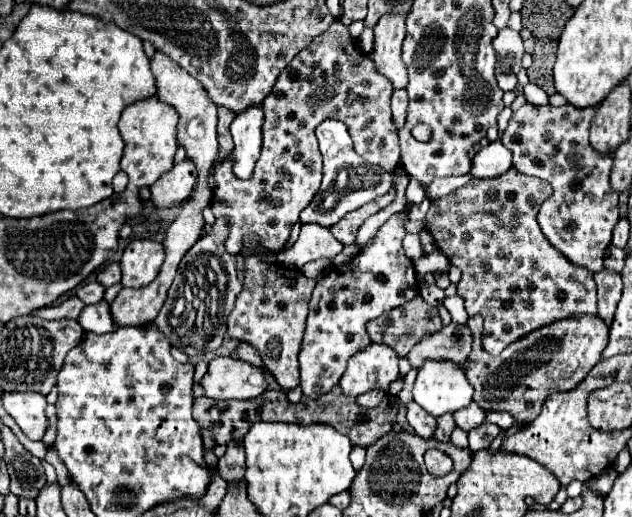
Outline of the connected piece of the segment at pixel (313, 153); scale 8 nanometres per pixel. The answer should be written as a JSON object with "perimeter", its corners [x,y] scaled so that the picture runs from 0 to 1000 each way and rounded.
{"perimeter":[[[530,39],[527,58],[511,62],[489,85],[489,93],[473,101],[457,120],[457,132],[451,132],[451,139],[441,143],[432,178],[426,178],[426,186],[416,193],[416,213],[419,213],[416,290],[403,317],[400,340],[394,348],[375,348],[375,340],[369,340],[366,306],[353,309],[337,333],[340,383],[334,406],[340,422],[359,426],[362,441],[362,456],[356,464],[359,487],[366,491],[384,487],[391,468],[410,468],[422,484],[448,480],[448,472],[460,453],[460,437],[473,426],[473,410],[483,398],[489,398],[489,391],[495,387],[495,379],[508,360],[511,313],[508,313],[508,294],[502,286],[498,248],[508,240],[508,232],[514,232],[514,224],[533,228],[549,244],[559,267],[562,294],[571,298],[584,317],[597,317],[609,333],[625,333],[625,325],[631,321],[631,275],[628,275],[628,240],[616,209],[619,178],[622,166],[616,162],[616,155],[609,155],[609,147],[600,147],[597,132],[590,132],[590,120],[571,101],[565,74],[552,66],[552,54],[540,46],[540,39]]]}

